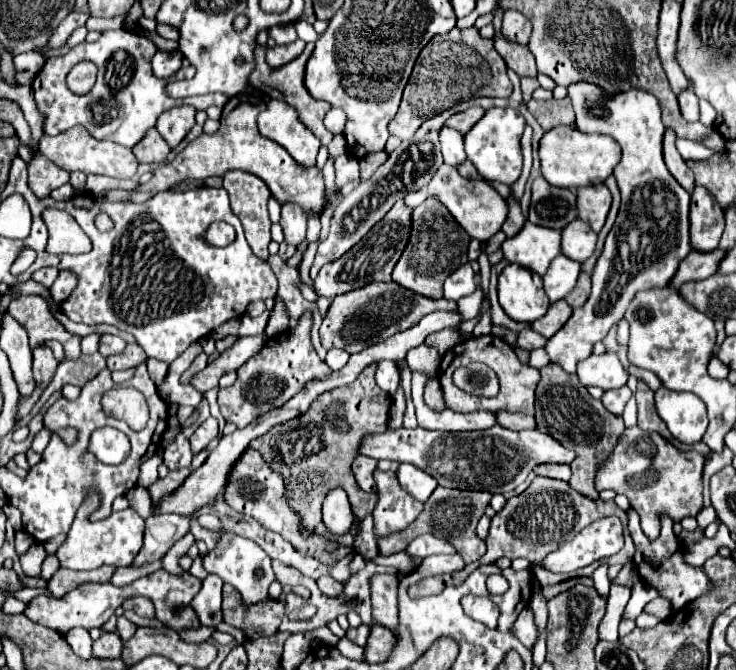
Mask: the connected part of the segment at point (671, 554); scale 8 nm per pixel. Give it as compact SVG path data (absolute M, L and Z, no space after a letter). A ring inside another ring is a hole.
M628 510L628 528L630 528L630 536L634 540L636 552L634 552L634 564L638 568L640 578L650 584L654 590L658 590L658 594L666 600L670 600L672 610L680 610L686 604L690 604L692 600L706 596L708 592L712 592L714 582L708 580L708 574L704 572L702 566L692 566L684 560L684 551L678 536L673 532L674 521L668 516L661 516L661 532L656 540L648 540L640 528L640 518L636 514L636 510Z

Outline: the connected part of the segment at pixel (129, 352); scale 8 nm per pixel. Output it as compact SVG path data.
M128 344L124 352L116 356L108 356L108 368L110 370L126 370L130 366L138 366L146 360L146 354L138 344Z

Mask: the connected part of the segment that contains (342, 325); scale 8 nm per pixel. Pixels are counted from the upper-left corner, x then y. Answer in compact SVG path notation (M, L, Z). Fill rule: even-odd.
M372 282L364 288L352 290L348 294L340 294L332 300L322 326L320 326L320 340L326 350L330 348L342 348L350 354L360 352L376 342L382 342L390 338L396 332L402 332L410 328L412 324L418 324L426 314L434 310L454 310L456 302L450 300L432 300L424 298L420 294L414 294L412 290L402 288L396 282Z

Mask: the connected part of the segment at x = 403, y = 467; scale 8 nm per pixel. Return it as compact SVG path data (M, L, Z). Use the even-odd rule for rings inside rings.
M400 464L396 476L398 476L400 486L402 486L410 496L414 496L418 502L426 502L428 496L430 496L430 494L434 492L434 488L438 486L438 482L436 482L430 474L426 474L424 470L420 470L420 468L412 466L412 464Z

